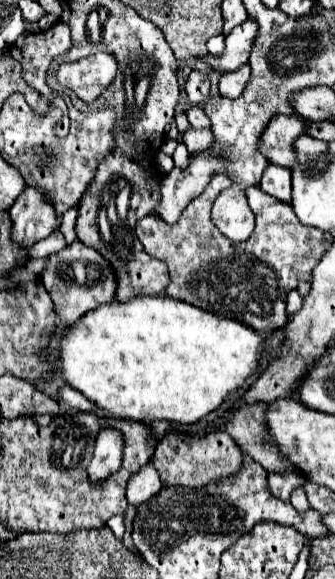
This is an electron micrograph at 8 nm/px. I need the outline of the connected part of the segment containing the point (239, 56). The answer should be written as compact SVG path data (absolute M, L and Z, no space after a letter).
M249 18L247 22L243 22L235 30L231 30L231 34L225 38L223 54L219 54L219 56L207 54L201 60L219 72L237 70L249 60L251 42L255 40L255 34L257 34L257 24Z

